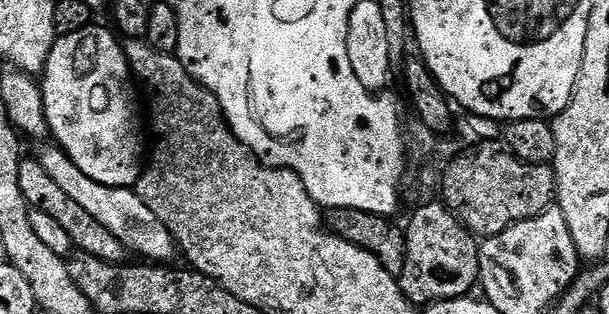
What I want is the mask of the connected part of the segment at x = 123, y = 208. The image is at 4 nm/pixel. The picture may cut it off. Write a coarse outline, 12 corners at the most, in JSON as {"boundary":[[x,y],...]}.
{"boundary":[[51,146],[40,164],[129,252],[173,262],[176,238],[133,188],[98,185]]}

